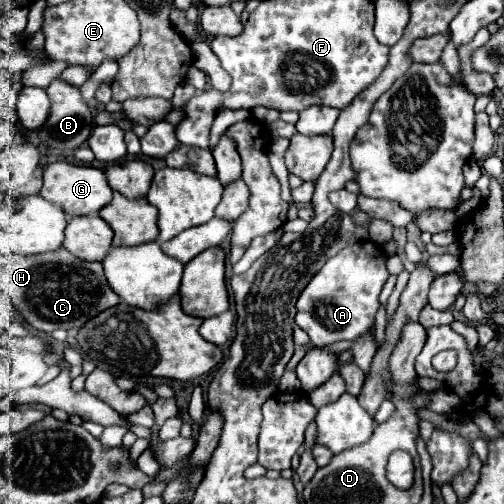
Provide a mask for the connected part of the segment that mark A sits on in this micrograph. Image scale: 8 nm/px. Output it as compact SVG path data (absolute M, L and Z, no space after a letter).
M372 240L346 246L334 258L330 258L302 290L296 302L296 324L310 336L310 342L316 346L338 340L356 340L374 324L376 300L388 276L386 254L382 248L376 248Z

